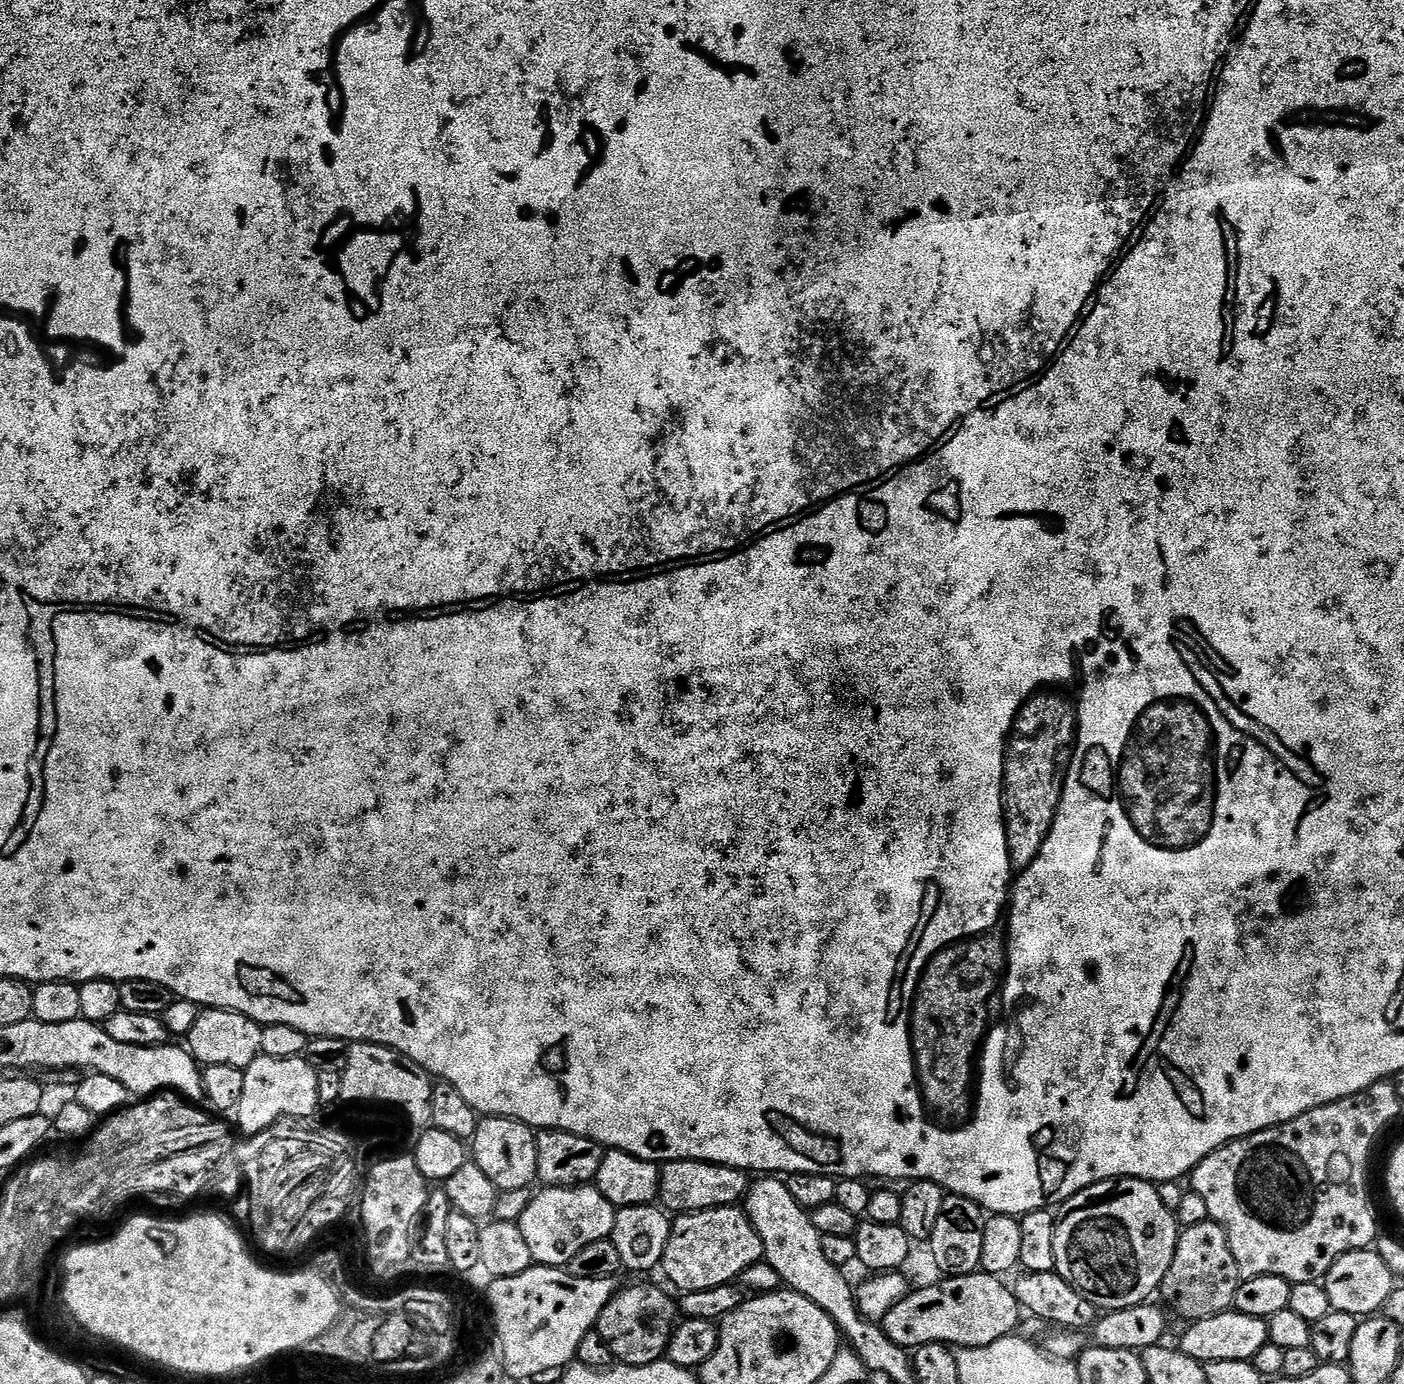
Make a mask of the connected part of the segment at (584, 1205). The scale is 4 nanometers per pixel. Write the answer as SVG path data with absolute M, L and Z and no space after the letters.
M580 1184L576 1188L550 1188L541 1187L532 1197L530 1206L522 1210L522 1218L518 1222L522 1235L526 1237L526 1246L530 1249L533 1265L541 1269L549 1268L567 1269L570 1258L574 1258L585 1246L590 1246L590 1242L602 1242L611 1237L616 1221L617 1208L592 1184Z

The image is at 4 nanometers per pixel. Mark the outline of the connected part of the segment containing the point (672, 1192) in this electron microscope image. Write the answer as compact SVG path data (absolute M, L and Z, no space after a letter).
M669 1160L660 1170L658 1200L672 1214L701 1212L739 1205L747 1197L749 1187L749 1173L742 1168L711 1164L705 1160Z

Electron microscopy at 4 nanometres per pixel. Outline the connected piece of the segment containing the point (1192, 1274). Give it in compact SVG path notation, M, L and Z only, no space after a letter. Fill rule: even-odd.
M1209 1218L1206 1222L1198 1222L1198 1226L1183 1229L1177 1235L1174 1262L1170 1262L1166 1278L1162 1278L1158 1296L1165 1300L1163 1303L1169 1309L1172 1307L1178 1315L1185 1316L1185 1321L1201 1320L1232 1308L1241 1279L1226 1230Z

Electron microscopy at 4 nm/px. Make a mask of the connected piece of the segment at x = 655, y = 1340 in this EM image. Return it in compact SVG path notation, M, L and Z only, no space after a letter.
M632 1284L629 1288L621 1287L615 1298L602 1310L595 1331L606 1338L613 1357L621 1365L633 1368L655 1364L665 1359L672 1329L678 1323L678 1312L671 1300L656 1284Z

